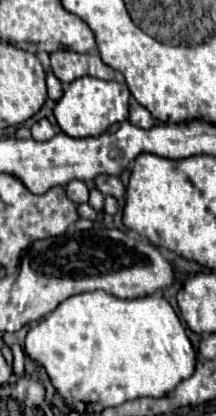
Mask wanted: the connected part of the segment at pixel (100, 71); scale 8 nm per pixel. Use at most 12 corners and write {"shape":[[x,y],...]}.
{"shape":[[75,51],[51,53],[51,71],[61,83],[83,75],[105,81],[115,71],[101,57]]}

